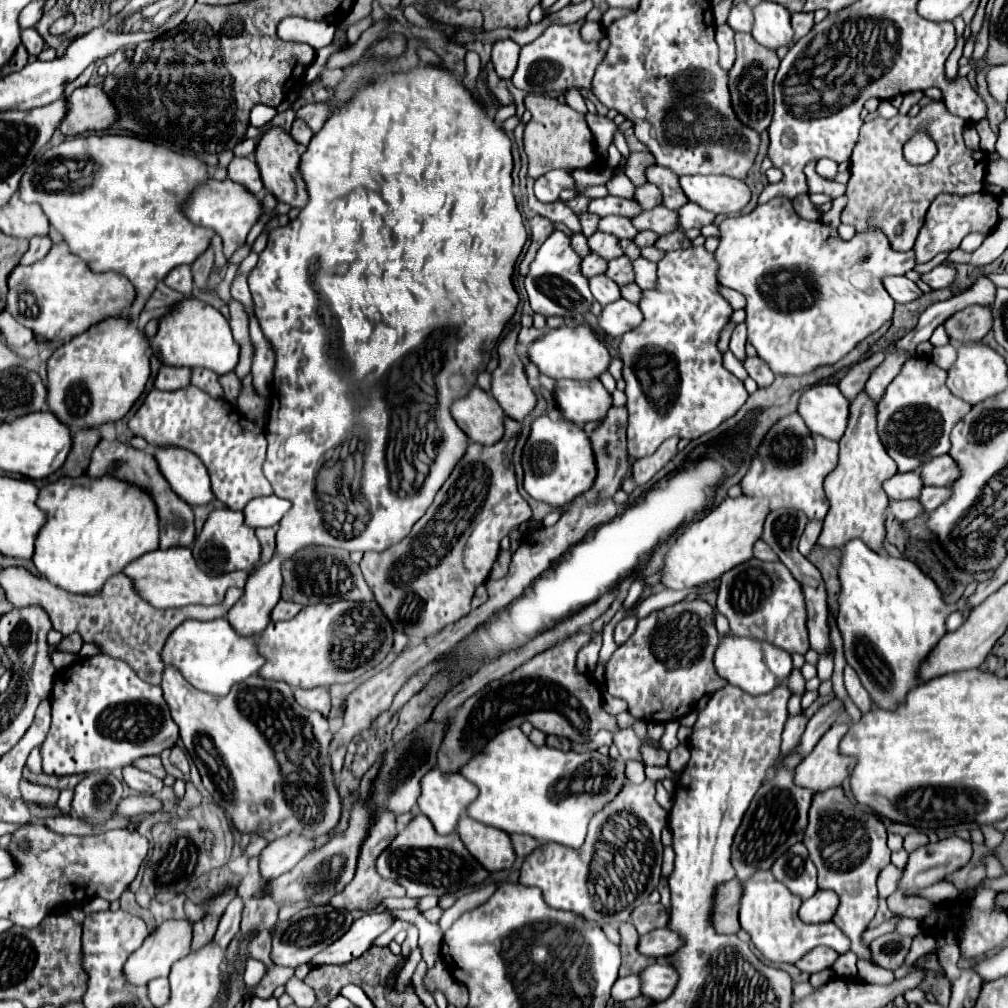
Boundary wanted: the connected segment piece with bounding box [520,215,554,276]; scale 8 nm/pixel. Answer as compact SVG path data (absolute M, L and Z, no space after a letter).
M538 215L529 220L528 226L532 242L530 242L530 248L528 248L528 252L526 252L524 260L522 260L522 264L520 264L520 274L522 274L522 276L526 276L526 274L528 274L530 262L534 260L534 256L536 256L538 248L540 248L540 246L546 242L546 238L554 232L552 222Z

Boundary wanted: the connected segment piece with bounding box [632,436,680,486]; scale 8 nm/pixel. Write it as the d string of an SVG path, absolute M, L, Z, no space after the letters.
M672 436L672 438L664 440L662 446L652 456L636 460L632 464L632 480L634 480L634 484L636 486L646 484L676 454L678 442L680 442L680 438L678 436Z

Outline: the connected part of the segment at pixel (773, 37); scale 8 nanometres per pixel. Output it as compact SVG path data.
M760 2L754 8L752 36L768 50L794 44L794 30L790 26L790 12L774 2Z

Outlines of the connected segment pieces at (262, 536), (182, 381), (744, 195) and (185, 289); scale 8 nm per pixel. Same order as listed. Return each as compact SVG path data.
M276 526L272 528L258 528L256 530L256 536L260 540L260 546L262 546L262 554L260 554L260 560L256 562L254 568L260 568L262 564L266 564L272 554L274 554L274 548L276 548Z
M160 366L154 388L158 390L178 390L190 384L190 368L176 368L176 366Z
M682 176L680 186L690 202L714 214L736 214L750 202L750 188L730 176Z
M178 266L174 268L166 278L164 278L164 284L180 294L184 294L184 298L192 296L192 290L194 290L194 282L192 282L192 272L190 272L190 266Z

